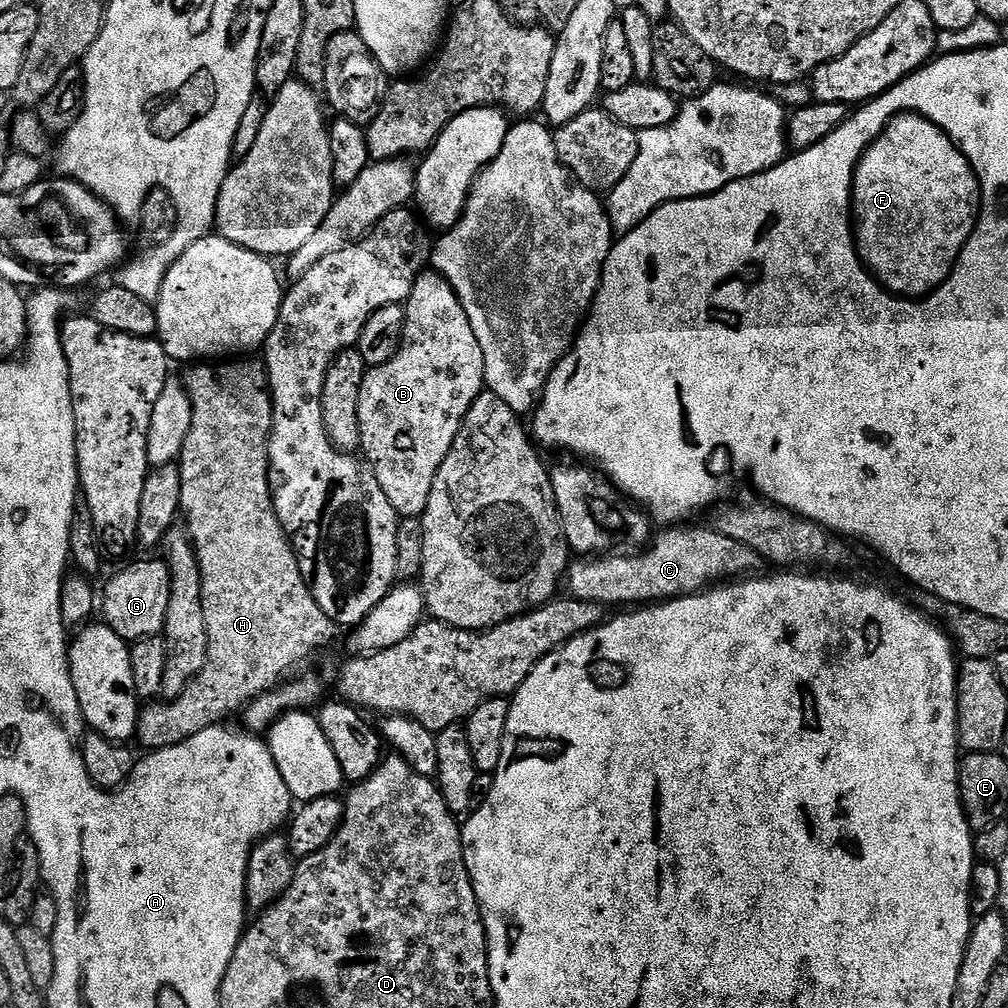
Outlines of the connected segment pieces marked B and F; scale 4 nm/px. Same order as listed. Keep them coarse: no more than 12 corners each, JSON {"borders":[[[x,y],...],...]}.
{"borders":[[[421,272],[398,354],[358,394],[360,448],[397,517],[486,385],[445,276]],[[900,108],[848,176],[848,240],[928,304],[988,212],[964,144]]]}

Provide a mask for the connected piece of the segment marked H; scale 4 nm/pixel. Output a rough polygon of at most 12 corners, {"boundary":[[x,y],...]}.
{"boundary":[[200,362],[178,467],[206,666],[144,750],[243,713],[336,640],[268,485],[272,393]]}

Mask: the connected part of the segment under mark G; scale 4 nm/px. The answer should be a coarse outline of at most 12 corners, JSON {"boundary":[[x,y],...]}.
{"boundary":[[163,559],[128,564],[102,588],[103,623],[124,640],[160,636]]}

